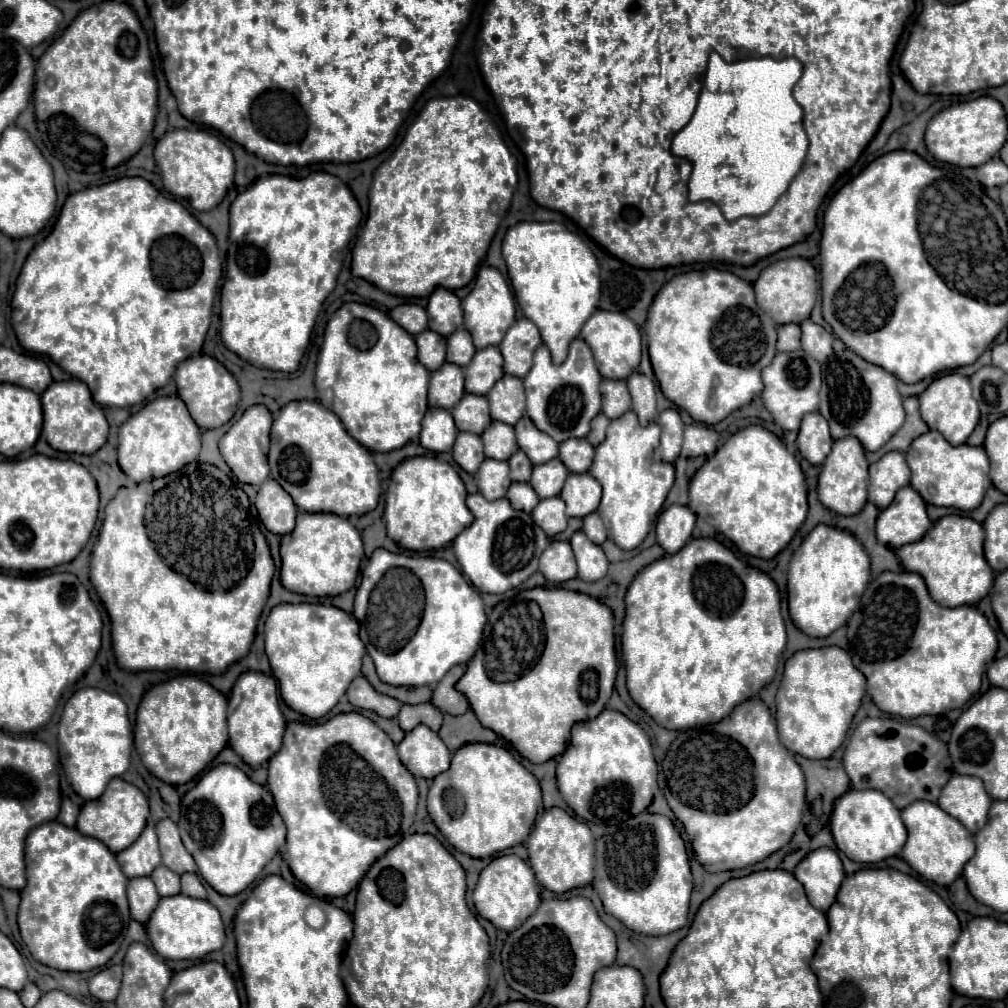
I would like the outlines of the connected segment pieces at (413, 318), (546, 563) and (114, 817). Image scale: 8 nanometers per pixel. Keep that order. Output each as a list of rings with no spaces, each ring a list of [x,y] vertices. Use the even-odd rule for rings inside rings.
[[[401,304],[389,312],[389,316],[411,336],[417,336],[427,328],[427,312],[417,304]]]
[[[555,540],[547,546],[547,552],[543,552],[539,560],[539,572],[549,580],[549,582],[565,582],[577,576],[575,568],[575,556],[571,552],[569,542]]]
[[[115,778],[109,782],[109,786],[101,798],[91,800],[83,806],[79,820],[77,820],[77,830],[85,836],[101,840],[113,854],[117,854],[139,838],[139,834],[143,832],[143,828],[147,824],[147,818],[149,818],[149,802],[147,802],[145,794],[139,788],[135,788],[133,784],[129,784],[121,778]]]

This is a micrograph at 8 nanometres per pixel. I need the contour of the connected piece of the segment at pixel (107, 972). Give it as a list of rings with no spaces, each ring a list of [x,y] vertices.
[[[109,966],[89,980],[89,992],[105,1002],[115,1002],[121,988],[121,966]]]

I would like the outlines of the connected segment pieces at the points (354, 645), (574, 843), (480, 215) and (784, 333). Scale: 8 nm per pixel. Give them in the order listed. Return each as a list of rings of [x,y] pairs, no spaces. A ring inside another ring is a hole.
[[[279,604],[271,610],[265,622],[265,654],[269,658],[273,676],[279,682],[279,692],[283,702],[291,710],[307,718],[319,720],[331,712],[331,708],[349,688],[351,680],[359,676],[365,648],[359,638],[359,624],[351,614],[325,604]]]
[[[561,808],[547,810],[537,822],[527,838],[529,864],[537,876],[537,882],[551,892],[567,892],[573,888],[583,888],[593,880],[593,860],[595,860],[595,838],[585,822],[575,820]]]
[[[467,96],[435,98],[427,102],[403,144],[373,174],[369,190],[369,218],[353,248],[351,272],[387,294],[405,298],[429,296],[435,288],[467,286],[503,220],[517,188],[516,159],[487,112]]]
[[[783,324],[777,328],[777,332],[779,332],[779,340],[777,340],[779,352],[793,352],[795,348],[801,348],[799,324]]]

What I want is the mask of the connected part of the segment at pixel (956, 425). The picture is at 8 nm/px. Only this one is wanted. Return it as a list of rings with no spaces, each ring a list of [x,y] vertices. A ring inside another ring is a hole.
[[[945,374],[931,382],[919,396],[919,410],[931,430],[937,430],[949,444],[965,444],[979,422],[979,406],[971,392],[971,382],[961,374]]]

